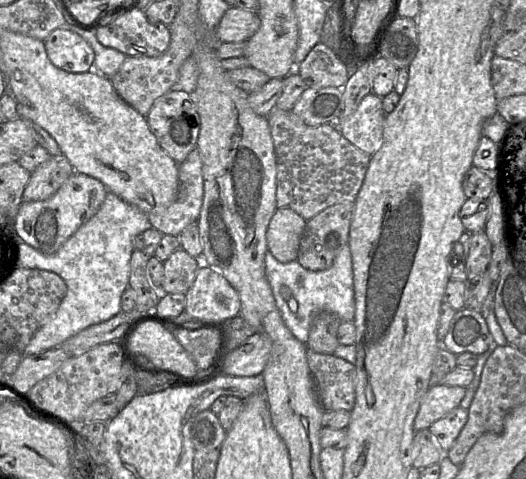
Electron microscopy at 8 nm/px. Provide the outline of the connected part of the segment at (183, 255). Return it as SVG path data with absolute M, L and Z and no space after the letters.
M180 247L164 262L164 282L160 292L186 294L198 269L196 258Z

